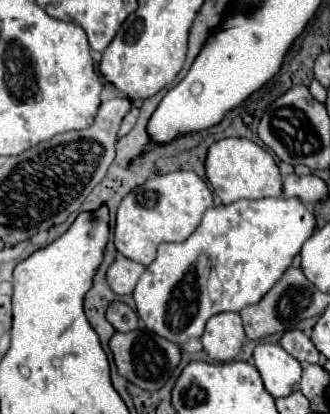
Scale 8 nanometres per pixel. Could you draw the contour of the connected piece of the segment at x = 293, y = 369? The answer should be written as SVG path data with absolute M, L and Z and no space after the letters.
M260 343L254 349L254 363L262 375L266 391L274 397L288 397L300 385L300 363L280 345Z

